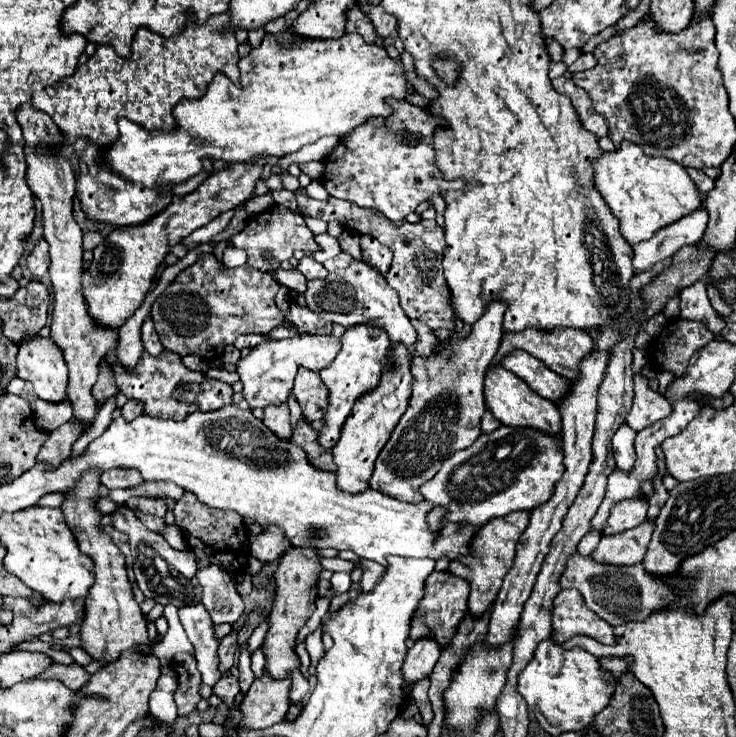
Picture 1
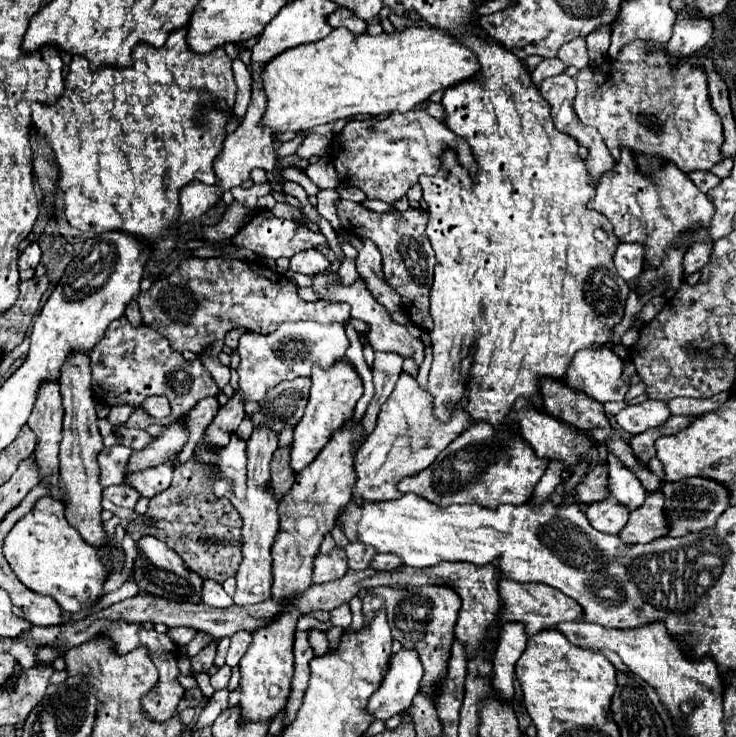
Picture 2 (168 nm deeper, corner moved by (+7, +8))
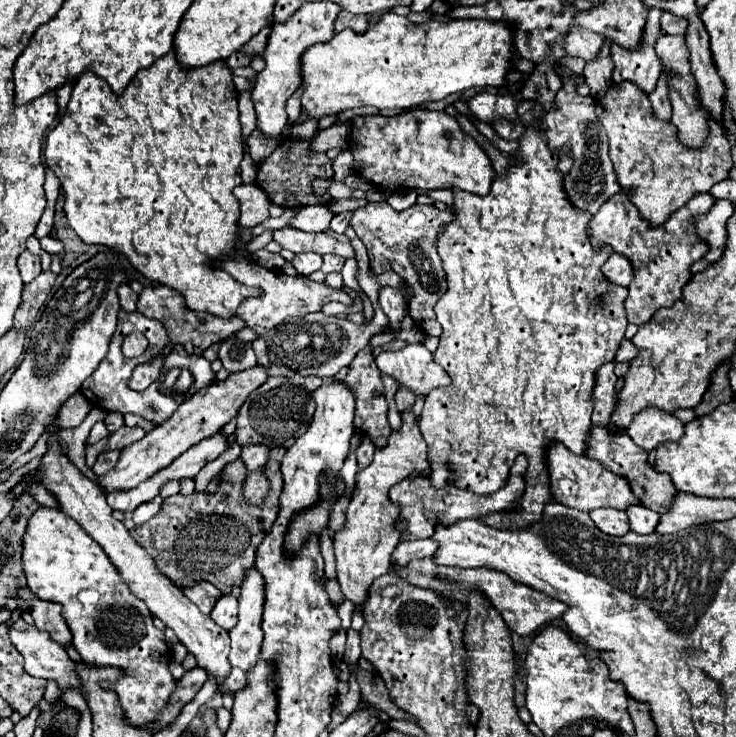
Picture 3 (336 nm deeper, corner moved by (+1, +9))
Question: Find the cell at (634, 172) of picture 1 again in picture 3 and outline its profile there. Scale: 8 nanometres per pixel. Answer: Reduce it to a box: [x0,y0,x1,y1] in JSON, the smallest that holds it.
[588,189,714,325]

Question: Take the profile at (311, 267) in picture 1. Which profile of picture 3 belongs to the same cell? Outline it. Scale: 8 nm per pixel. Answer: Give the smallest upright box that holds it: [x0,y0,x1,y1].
[292,253,322,275]

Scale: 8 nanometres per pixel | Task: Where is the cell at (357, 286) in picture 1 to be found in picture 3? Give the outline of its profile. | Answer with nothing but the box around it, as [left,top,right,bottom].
[376,343,450,395]

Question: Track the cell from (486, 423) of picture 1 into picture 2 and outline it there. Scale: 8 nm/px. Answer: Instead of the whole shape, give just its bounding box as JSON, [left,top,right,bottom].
[566,348,628,402]

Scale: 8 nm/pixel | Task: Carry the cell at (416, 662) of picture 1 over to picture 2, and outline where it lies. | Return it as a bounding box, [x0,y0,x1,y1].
[368,650,422,720]

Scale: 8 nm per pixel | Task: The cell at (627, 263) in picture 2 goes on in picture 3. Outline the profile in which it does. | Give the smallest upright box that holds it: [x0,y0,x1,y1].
[602,253,634,285]

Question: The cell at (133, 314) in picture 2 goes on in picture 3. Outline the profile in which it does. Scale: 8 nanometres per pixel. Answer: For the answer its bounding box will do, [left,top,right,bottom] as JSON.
[118,285,138,313]

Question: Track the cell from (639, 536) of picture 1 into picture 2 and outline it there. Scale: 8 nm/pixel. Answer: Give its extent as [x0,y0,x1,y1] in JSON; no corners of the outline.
[618,490,668,544]

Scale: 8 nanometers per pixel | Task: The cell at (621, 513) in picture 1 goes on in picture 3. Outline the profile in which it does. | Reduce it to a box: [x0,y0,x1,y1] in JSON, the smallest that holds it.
[590,507,630,537]

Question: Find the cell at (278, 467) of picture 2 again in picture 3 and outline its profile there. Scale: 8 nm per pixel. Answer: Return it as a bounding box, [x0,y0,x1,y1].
[130,459,284,593]

